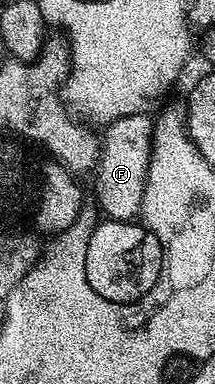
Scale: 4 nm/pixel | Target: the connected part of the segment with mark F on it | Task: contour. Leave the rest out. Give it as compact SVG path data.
M147 113L124 115L105 125L103 132L94 164L97 209L102 210L107 219L131 221L141 213L143 188L150 165L151 138L154 136L153 119Z

